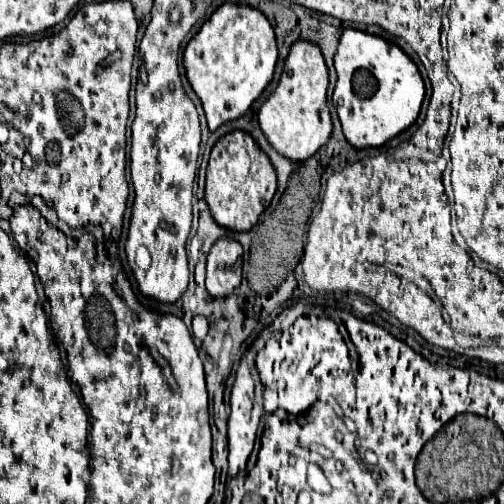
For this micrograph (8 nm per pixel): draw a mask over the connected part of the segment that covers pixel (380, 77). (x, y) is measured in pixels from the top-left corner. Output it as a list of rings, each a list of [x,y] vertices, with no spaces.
[[[346,28],[342,32],[338,50],[336,50],[336,72],[338,72],[338,82],[334,88],[334,106],[338,112],[338,118],[342,122],[342,132],[346,140],[354,148],[372,148],[372,146],[382,146],[400,132],[404,132],[418,116],[422,100],[424,100],[424,80],[414,66],[414,62],[404,54],[404,50],[396,44],[386,42],[380,36],[366,34],[354,28]]]

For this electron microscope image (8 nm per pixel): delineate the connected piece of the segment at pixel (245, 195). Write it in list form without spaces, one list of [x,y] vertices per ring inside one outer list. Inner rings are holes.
[[[244,130],[222,136],[212,148],[206,170],[206,202],[214,220],[232,230],[250,230],[276,192],[276,172],[268,156]]]

